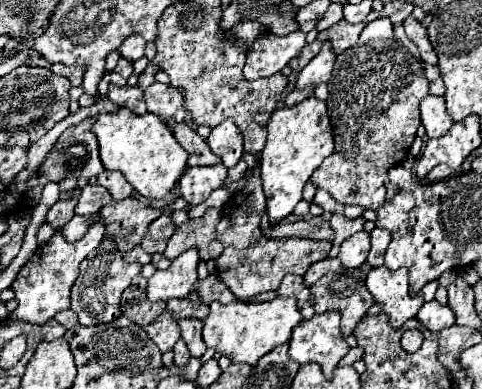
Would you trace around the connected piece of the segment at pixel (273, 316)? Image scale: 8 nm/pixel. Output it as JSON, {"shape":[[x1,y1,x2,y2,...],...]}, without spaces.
{"shape":[[275,297,267,303,219,303,209,305,211,313,205,319,203,341,207,347,213,347,219,353,225,353,233,363,255,365,265,353,275,349,281,343,287,343,295,325,301,323,301,313,295,297]]}

